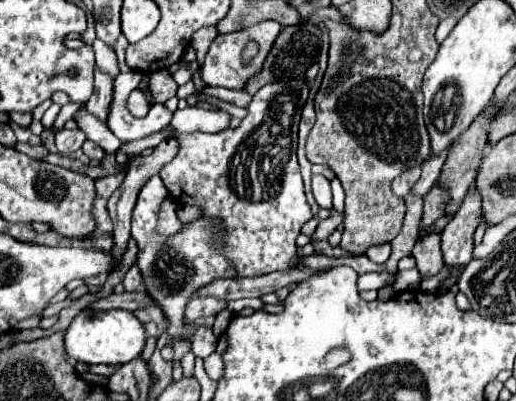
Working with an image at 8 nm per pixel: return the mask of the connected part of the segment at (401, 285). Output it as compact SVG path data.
M412 268L409 270L403 270L398 272L395 284L393 288L396 293L404 292L408 289L410 284L421 282L421 276L417 268Z

